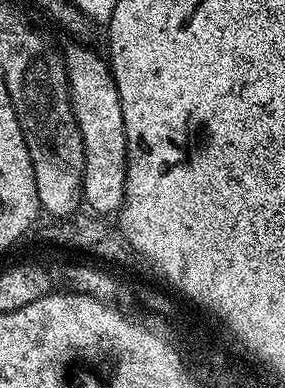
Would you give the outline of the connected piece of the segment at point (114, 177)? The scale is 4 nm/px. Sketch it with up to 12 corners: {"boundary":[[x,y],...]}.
{"boundary":[[64,48],[83,137],[83,203],[109,217],[125,202],[127,133],[108,62]]}

